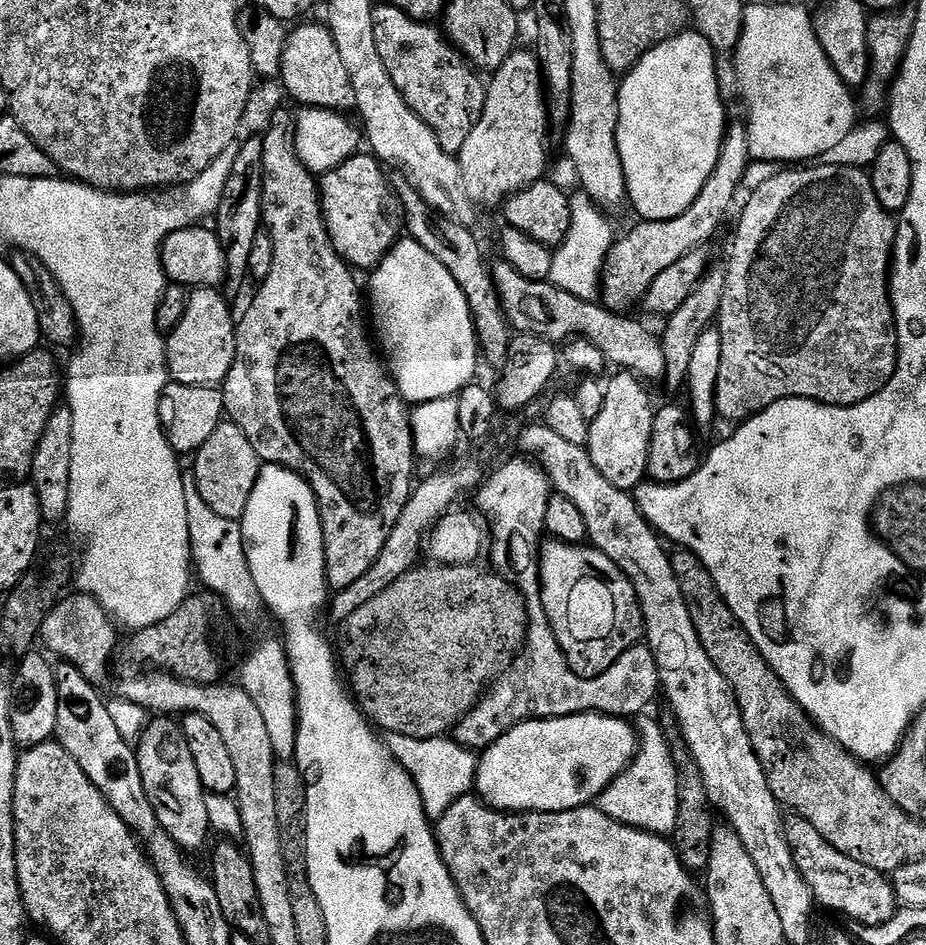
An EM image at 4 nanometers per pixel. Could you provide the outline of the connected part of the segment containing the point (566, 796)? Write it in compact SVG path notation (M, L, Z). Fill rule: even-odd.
M584 712L581 716L558 716L550 720L526 720L523 724L514 726L506 734L502 734L498 742L483 749L476 765L475 791L483 803L498 812L565 812L571 808L582 808L591 805L612 784L612 781L628 768L632 763L632 757L636 755L637 743L635 727L627 719L618 716L601 716L599 712Z

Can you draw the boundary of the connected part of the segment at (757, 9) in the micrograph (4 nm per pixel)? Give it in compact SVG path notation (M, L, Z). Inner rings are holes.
M749 3L744 10L744 25L742 38L738 42L734 53L736 59L736 84L740 87L740 96L744 99L744 108L748 111L746 123L748 125L748 138L750 140L750 154L753 161L764 161L777 166L796 166L801 162L812 162L832 150L834 146L846 138L852 129L857 126L856 104L852 101L853 89L845 84L844 79L837 74L830 58L826 58L826 50L822 50L822 42L818 42L818 34L814 34L812 25L813 13L807 12L800 4L752 4Z

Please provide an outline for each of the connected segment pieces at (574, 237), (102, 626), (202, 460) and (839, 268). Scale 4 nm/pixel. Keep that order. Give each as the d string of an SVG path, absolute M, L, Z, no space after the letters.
M583 190L577 191L577 196L573 195L571 202L570 230L553 251L548 280L555 288L566 290L566 294L574 294L574 298L595 301L600 290L600 275L604 272L604 263L608 251L612 249L614 235L611 226L604 221L605 213Z
M87 594L75 595L68 597L65 595L48 609L44 625L40 628L39 639L42 644L44 640L45 646L49 648L47 651L57 661L69 664L86 680L100 682L108 672L108 663L111 662L112 655L115 652L117 655L116 631L118 628L96 597Z
M221 422L218 430L214 430L214 434L210 434L210 438L206 438L203 446L194 453L194 460L198 494L202 494L206 506L210 506L214 514L222 514L222 518L240 521L246 510L246 502L250 502L250 494L254 494L262 467L254 446L250 446L250 438L242 434L235 422Z
M817 163L815 166L796 166L791 170L777 171L776 176L770 178L768 182L763 182L750 192L748 205L744 208L744 213L740 216L740 225L736 228L736 237L732 240L732 257L726 263L726 294L722 298L722 306L718 317L718 327L722 334L722 366L718 366L718 386L716 387L716 415L721 421L736 420L743 422L757 416L762 410L774 406L774 402L785 400L786 398L802 398L803 400L813 400L819 404L829 404L839 408L849 408L852 404L861 404L866 398L878 394L890 382L890 378L896 369L896 355L898 346L896 345L896 316L892 312L892 294L890 291L890 269L892 266L892 250L896 246L896 229L898 220L893 213L888 212L878 202L878 194L874 194L871 175L863 168L852 168L846 165L822 165Z

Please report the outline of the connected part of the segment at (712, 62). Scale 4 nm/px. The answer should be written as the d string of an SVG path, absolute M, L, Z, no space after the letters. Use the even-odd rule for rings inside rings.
M685 30L679 36L654 46L631 72L623 77L618 91L618 130L616 145L622 158L624 184L628 188L627 203L632 203L641 221L678 218L702 194L706 178L714 174L722 150L726 119L724 100L720 97L720 80L716 77L718 53L703 34Z

